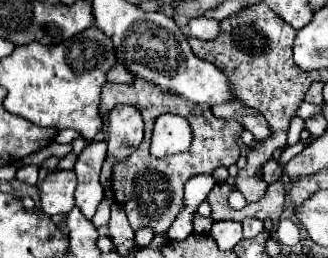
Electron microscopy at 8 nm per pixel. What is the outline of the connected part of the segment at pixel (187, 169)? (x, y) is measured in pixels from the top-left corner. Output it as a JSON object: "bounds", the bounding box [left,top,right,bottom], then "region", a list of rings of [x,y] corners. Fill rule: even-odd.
{"bounds":[105,79,243,233],"region":[[[135,79],[133,85],[117,85],[107,83],[105,87],[111,87],[111,91],[121,91],[123,101],[133,103],[147,103],[143,107],[145,111],[145,143],[139,145],[139,149],[133,153],[133,157],[123,159],[115,163],[113,167],[113,191],[117,203],[125,209],[129,223],[133,229],[139,227],[151,227],[155,233],[165,233],[169,225],[175,221],[177,213],[183,205],[183,185],[193,175],[201,173],[213,173],[217,167],[229,167],[235,165],[239,159],[239,147],[235,137],[241,135],[243,127],[237,121],[217,119],[211,113],[211,107],[201,107],[195,103],[189,103],[187,99],[181,99],[179,95],[165,95],[161,87],[153,87],[153,83],[145,83],[145,79]],[[161,113],[177,113],[185,117],[191,125],[191,147],[185,153],[177,153],[165,159],[157,159],[149,153],[149,143],[153,123]]]}

